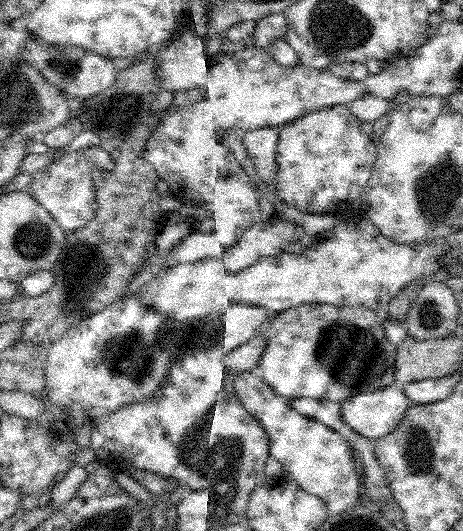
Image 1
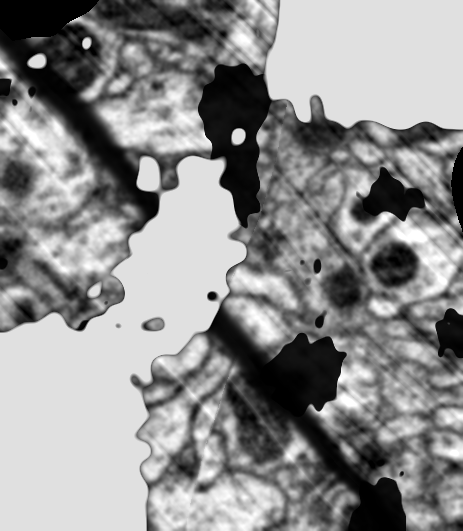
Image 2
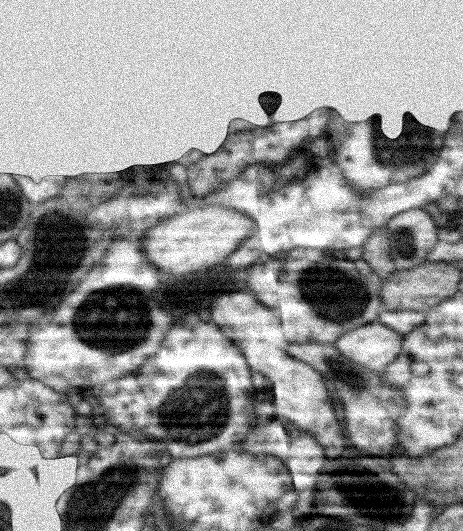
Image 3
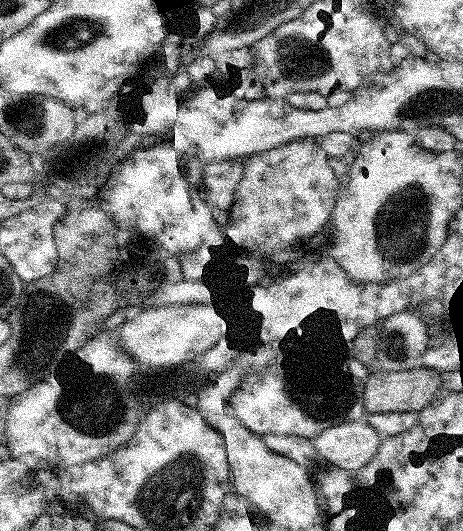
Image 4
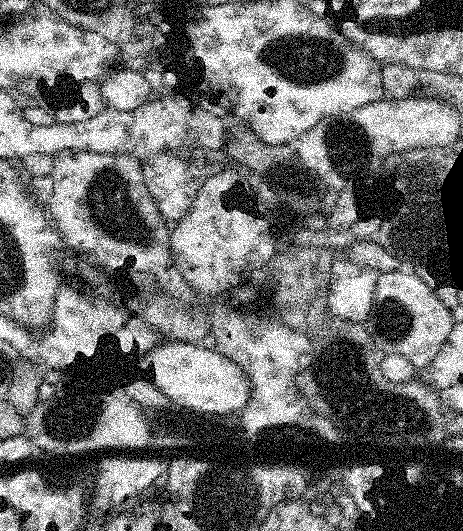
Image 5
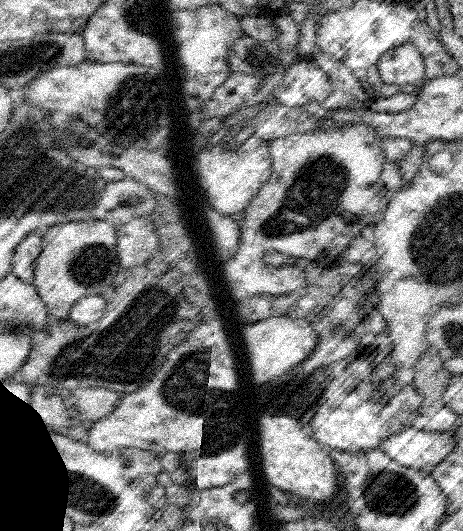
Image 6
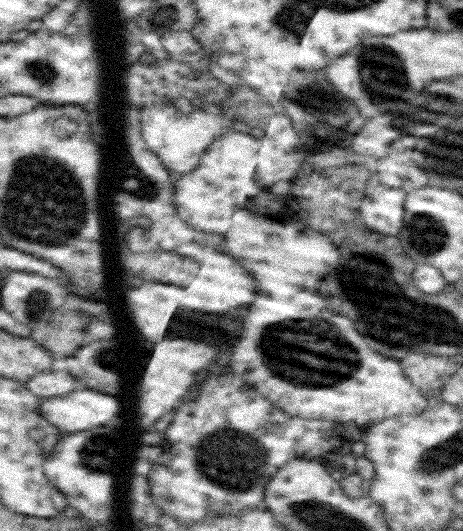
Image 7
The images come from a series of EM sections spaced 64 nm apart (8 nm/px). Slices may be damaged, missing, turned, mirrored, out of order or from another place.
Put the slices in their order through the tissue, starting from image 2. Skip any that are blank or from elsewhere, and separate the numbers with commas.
2, 1, 4, 3, 5, 7, 6

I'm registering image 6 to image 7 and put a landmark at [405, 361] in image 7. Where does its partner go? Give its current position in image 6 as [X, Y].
[111, 393]

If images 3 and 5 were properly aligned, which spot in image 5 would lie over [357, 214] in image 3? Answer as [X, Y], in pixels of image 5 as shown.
[42, 335]

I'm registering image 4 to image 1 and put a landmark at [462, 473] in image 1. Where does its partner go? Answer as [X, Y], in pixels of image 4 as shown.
[430, 505]

